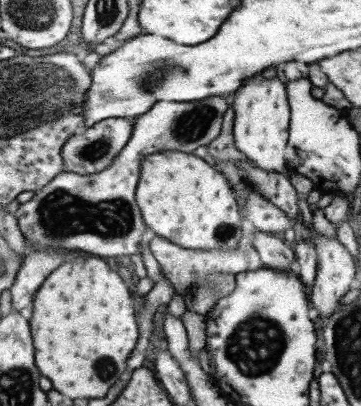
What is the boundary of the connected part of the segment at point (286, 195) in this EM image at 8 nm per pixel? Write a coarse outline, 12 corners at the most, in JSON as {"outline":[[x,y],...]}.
{"outline":[[238,164],[263,198],[299,216],[298,193],[289,177]]}

